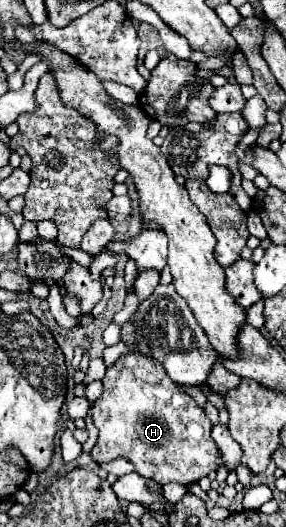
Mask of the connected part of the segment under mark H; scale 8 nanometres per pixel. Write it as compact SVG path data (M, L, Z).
M125 354L115 364L107 366L107 374L103 376L103 394L95 400L91 408L93 424L99 430L99 438L95 448L91 450L91 458L97 464L111 462L115 458L127 458L135 470L151 478L159 484L177 482L189 486L199 478L207 476L209 472L217 470L217 444L211 438L211 422L205 416L203 408L195 404L195 400L185 394L167 374L165 368L143 354Z

